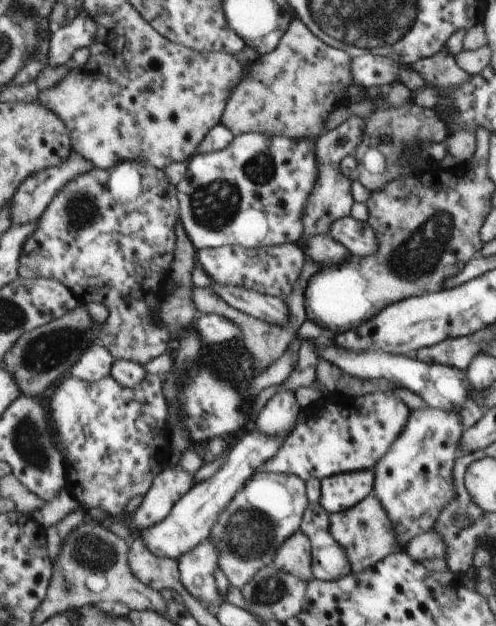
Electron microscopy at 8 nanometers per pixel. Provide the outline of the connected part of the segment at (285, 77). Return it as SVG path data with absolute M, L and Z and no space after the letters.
M294 17L280 38L276 49L260 55L247 68L247 74L227 99L221 124L226 126L235 136L258 132L269 136L281 135L298 140L317 141L320 135L326 134L324 123L328 119L328 115L336 107L349 102L347 98L350 100L350 95L347 95L347 90L350 86L357 87L351 72L352 60L353 52L341 47L333 48L324 43L298 17Z

